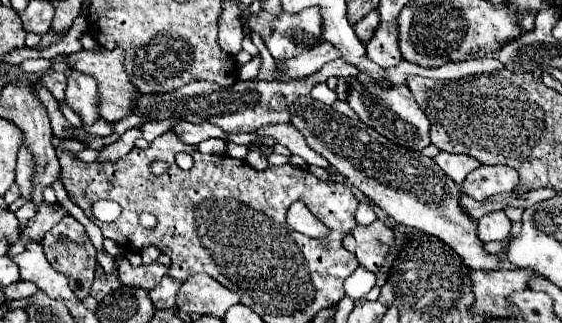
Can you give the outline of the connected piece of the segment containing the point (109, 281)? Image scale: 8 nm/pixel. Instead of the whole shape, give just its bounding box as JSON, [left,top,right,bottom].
[91,275,121,301]

